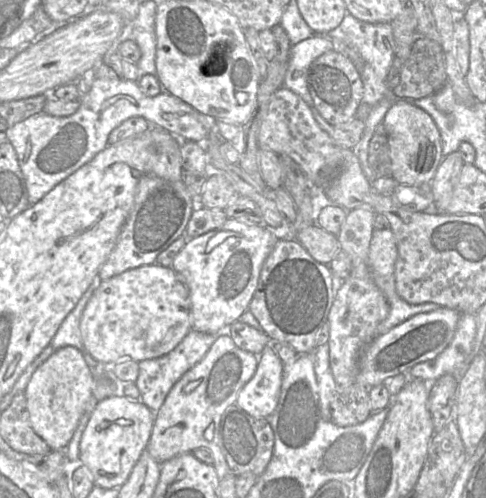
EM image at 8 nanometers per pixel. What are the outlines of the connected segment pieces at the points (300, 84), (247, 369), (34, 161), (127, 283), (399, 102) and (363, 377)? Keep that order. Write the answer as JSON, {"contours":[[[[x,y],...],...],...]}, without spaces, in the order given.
{"contours":[[[[315,35],[292,45],[283,87],[288,88],[310,104],[307,71],[315,59],[331,50],[335,50],[335,45],[324,35]]],[[[219,334],[205,356],[189,369],[173,385],[164,403],[154,417],[154,424],[147,450],[159,463],[178,454],[191,453],[198,448],[208,449],[213,456],[213,466],[219,479],[233,474],[218,444],[218,424],[227,407],[236,403],[237,396],[243,386],[252,378],[258,365],[258,355],[240,349],[230,336]]],[[[95,79],[89,92],[82,95],[80,106],[74,114],[55,117],[41,112],[5,131],[25,178],[29,204],[39,202],[62,181],[90,162],[109,145],[108,137],[112,130],[132,117],[143,117],[151,125],[164,128],[180,140],[201,142],[216,134],[216,118],[202,114],[166,91],[149,97],[143,94],[137,81]]],[[[157,263],[129,269],[102,280],[88,301],[80,321],[84,348],[100,365],[112,365],[125,359],[140,362],[160,357],[173,350],[191,330],[190,292],[185,280],[172,267]]],[[[395,99],[384,119],[391,158],[391,177],[401,185],[430,184],[443,159],[439,130],[432,117],[406,99]]],[[[440,307],[433,312],[417,314],[393,327],[388,332],[377,335],[361,357],[360,370],[356,376],[355,383],[370,389],[383,384],[387,378],[407,372],[416,364],[435,359],[452,342],[460,317],[461,313],[450,308]]]]}

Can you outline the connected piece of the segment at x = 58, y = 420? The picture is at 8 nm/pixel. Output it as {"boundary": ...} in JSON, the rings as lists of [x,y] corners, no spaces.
{"boundary":[[[73,346],[56,350],[32,375],[24,390],[31,426],[52,451],[68,446],[93,396],[94,383],[84,352]]]}

